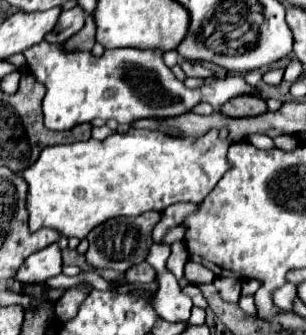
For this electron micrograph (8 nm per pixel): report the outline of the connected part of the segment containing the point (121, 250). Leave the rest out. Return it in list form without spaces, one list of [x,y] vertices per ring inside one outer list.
[[[145,212],[137,218],[113,218],[103,222],[87,236],[89,240],[89,250],[85,252],[87,264],[93,268],[111,268],[117,272],[127,272],[133,264],[143,262],[149,252],[149,246],[153,244],[151,230],[159,222],[159,218],[161,218],[159,212]]]

